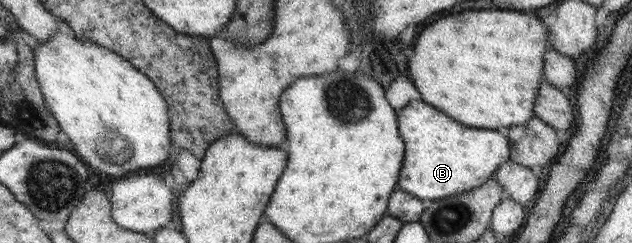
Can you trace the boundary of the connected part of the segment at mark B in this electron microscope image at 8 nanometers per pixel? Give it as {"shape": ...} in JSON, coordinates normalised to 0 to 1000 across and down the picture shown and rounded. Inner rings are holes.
{"shape":[[[650,412],[627,469],[639,588],[631,770],[660,819],[698,819],[745,786],[764,761],[791,679],[807,658],[805,568],[785,535],[741,523],[669,416]]]}

